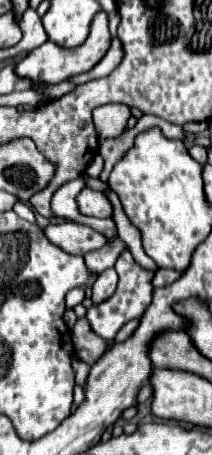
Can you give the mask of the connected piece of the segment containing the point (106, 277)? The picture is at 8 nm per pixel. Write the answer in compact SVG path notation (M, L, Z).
M107 268L105 272L99 274L97 282L93 284L93 296L91 296L93 304L101 304L101 300L107 300L109 296L113 296L115 288L117 288L117 272L115 268Z

